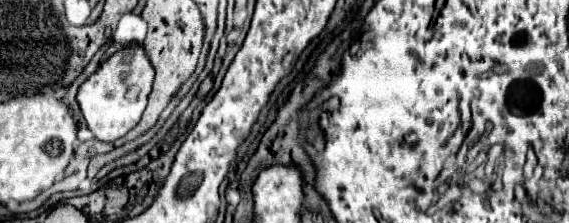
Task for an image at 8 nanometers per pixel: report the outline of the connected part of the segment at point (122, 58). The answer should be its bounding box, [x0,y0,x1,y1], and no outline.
[77,46,153,142]

